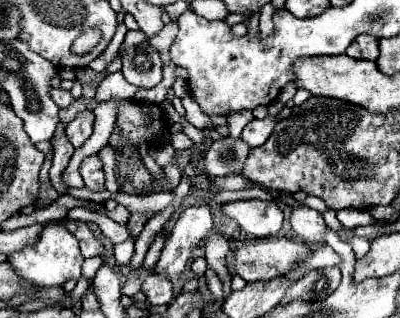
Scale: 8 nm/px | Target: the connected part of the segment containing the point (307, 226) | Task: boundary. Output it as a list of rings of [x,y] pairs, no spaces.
[[[302,207],[302,209],[292,209],[290,215],[292,229],[294,233],[308,245],[322,245],[324,243],[324,233],[326,233],[326,223],[322,219],[322,213]]]

